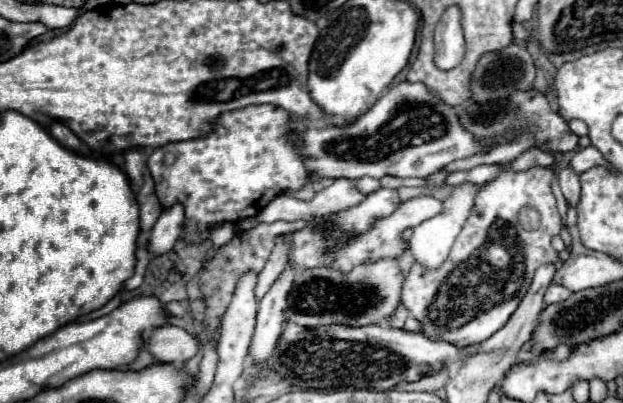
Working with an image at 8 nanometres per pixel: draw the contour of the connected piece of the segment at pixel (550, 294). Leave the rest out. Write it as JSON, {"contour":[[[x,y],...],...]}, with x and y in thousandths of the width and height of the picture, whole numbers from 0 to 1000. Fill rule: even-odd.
{"contour":[[[883,705],[880,720],[876,720],[876,730],[873,730],[873,749],[876,749],[876,754],[892,754],[892,749],[909,744],[915,730],[918,730],[918,725],[915,725],[912,715],[905,715],[905,710],[892,710],[892,705]]]}

